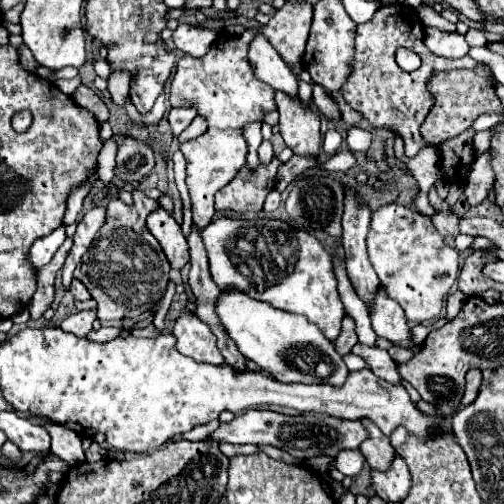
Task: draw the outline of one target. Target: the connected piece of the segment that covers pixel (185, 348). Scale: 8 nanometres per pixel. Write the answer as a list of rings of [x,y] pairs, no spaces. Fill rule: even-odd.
[[[185,314],[177,318],[173,334],[177,338],[177,350],[185,356],[195,358],[197,362],[211,362],[221,364],[223,356],[217,350],[215,338],[195,314]]]

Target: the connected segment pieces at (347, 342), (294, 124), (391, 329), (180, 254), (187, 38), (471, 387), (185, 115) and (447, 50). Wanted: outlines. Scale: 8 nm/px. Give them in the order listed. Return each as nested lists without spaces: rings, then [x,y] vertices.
[[[345,316],[342,320],[340,336],[335,340],[335,349],[343,356],[351,351],[358,342],[358,336],[355,332],[355,322],[350,316]]]
[[[275,90],[275,102],[279,110],[279,130],[285,144],[295,154],[319,154],[321,132],[319,116],[311,106],[303,104],[299,96],[289,96],[281,90]]]
[[[377,286],[377,290],[373,292],[369,314],[371,314],[373,330],[377,336],[387,338],[397,346],[413,348],[413,342],[409,340],[411,334],[409,334],[409,326],[407,326],[403,308],[385,294],[385,286]]]
[[[161,206],[153,210],[147,218],[147,228],[159,240],[171,268],[183,268],[189,262],[187,240],[181,232],[181,226],[169,212],[165,212]]]
[[[179,26],[173,32],[173,42],[175,46],[191,56],[201,56],[207,54],[213,40],[217,38],[217,30],[207,28],[207,26]]]
[[[469,370],[469,374],[465,376],[465,394],[463,394],[463,398],[461,398],[459,408],[471,404],[471,402],[477,398],[481,380],[483,380],[483,378],[481,378],[481,372],[479,372],[479,370]]]
[[[171,108],[169,110],[169,122],[171,122],[171,130],[173,130],[173,136],[179,136],[193,120],[193,110],[189,108]]]
[[[425,26],[425,46],[429,46],[439,56],[459,58],[467,54],[465,38],[457,32],[443,32],[433,26]]]

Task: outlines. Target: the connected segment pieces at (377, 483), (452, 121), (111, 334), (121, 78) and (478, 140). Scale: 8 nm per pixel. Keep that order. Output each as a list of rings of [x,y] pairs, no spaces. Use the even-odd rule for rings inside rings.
[[[397,456],[389,470],[371,470],[371,486],[385,502],[401,502],[411,488],[411,476],[405,460]]]
[[[477,64],[471,70],[443,70],[441,74],[433,74],[427,86],[435,98],[435,104],[433,104],[433,110],[429,110],[425,122],[421,124],[423,140],[433,146],[443,144],[445,140],[455,138],[463,130],[467,130],[479,114],[503,112],[503,106],[499,106],[497,92],[493,90],[493,82],[495,78],[487,64]]]
[[[103,326],[103,328],[99,328],[99,330],[91,330],[91,332],[87,334],[87,338],[93,340],[93,342],[109,342],[109,340],[115,340],[119,334],[121,334],[121,328]]]
[[[119,70],[111,72],[109,92],[111,92],[113,104],[117,108],[123,108],[123,104],[127,102],[127,96],[129,96],[129,74],[127,72],[119,72]]]
[[[485,130],[481,132],[477,132],[475,136],[473,136],[473,146],[475,146],[475,156],[481,156],[483,152],[485,152],[485,146],[489,146],[489,134],[491,134],[491,130]]]

